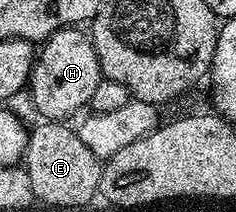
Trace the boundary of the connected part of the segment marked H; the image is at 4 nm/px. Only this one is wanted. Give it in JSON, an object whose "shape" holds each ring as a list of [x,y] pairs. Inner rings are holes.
{"shape":[[[75,26],[64,27],[39,44],[36,64],[32,67],[30,90],[37,116],[48,121],[64,121],[75,111],[83,112],[91,104],[94,89],[98,89],[100,66],[94,45],[87,34]]]}

